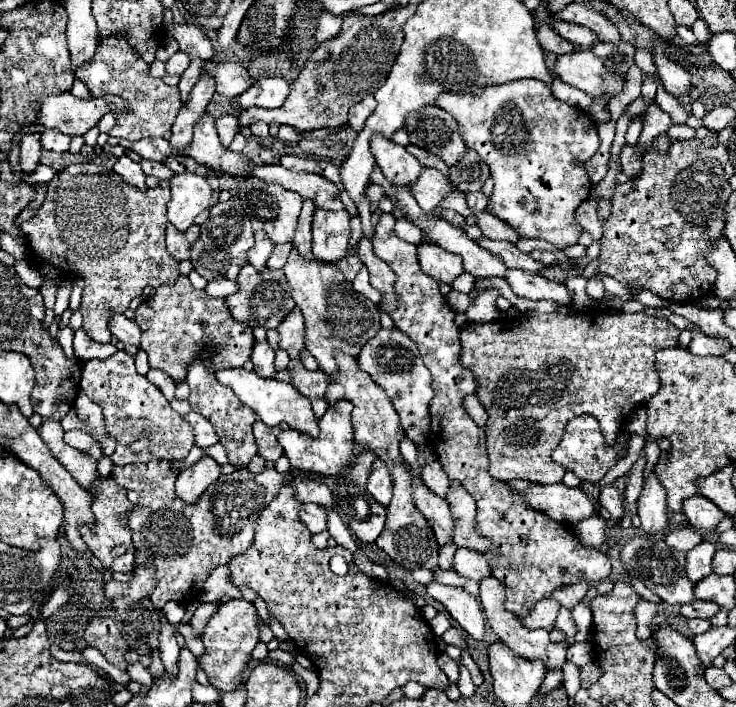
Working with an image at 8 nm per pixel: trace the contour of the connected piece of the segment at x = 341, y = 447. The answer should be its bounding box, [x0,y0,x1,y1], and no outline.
[277,400,355,476]

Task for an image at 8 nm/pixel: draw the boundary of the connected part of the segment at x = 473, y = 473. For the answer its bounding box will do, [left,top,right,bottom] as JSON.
[373,214,611,616]

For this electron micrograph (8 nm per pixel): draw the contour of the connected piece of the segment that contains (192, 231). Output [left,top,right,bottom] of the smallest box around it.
[167,224,201,260]

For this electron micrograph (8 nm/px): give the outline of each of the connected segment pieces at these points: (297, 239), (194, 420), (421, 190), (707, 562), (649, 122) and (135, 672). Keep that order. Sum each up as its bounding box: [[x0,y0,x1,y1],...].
[[293,200,315,260],[185,412,219,448],[411,168,457,212],[687,542,715,582],[637,104,671,150],[127,650,153,688]]

